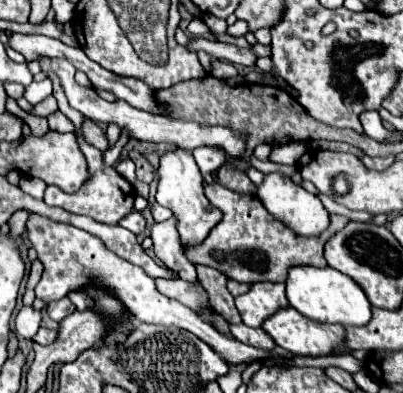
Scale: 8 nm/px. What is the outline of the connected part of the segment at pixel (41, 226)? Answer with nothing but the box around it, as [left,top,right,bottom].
[26,213,294,367]

